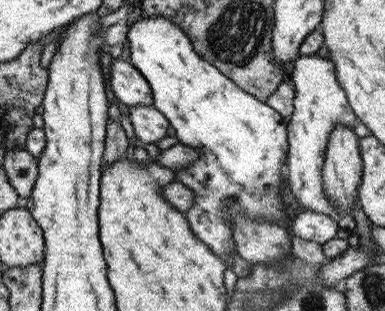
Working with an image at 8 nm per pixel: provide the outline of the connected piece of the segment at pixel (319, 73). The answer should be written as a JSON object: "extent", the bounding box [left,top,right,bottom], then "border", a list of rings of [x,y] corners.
{"extent":[286,53,357,219],"border":[[[317,53],[298,56],[292,62],[293,114],[287,123],[287,164],[286,178],[296,198],[299,210],[327,214],[338,219],[340,215],[324,192],[322,186],[323,164],[330,133],[337,124],[356,125],[357,118],[350,107],[345,90],[338,82],[334,63],[330,57],[324,58]]]}

